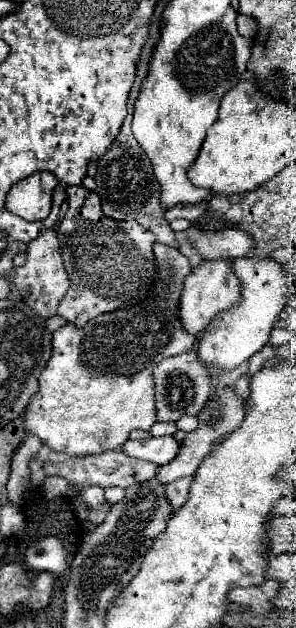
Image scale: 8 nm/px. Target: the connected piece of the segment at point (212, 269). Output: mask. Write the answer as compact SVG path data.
M228 259L202 261L200 267L194 269L184 281L184 291L180 295L180 307L178 307L178 319L182 329L190 335L200 335L214 317L238 305L238 299L240 299L238 295L240 295L240 281L230 269Z

